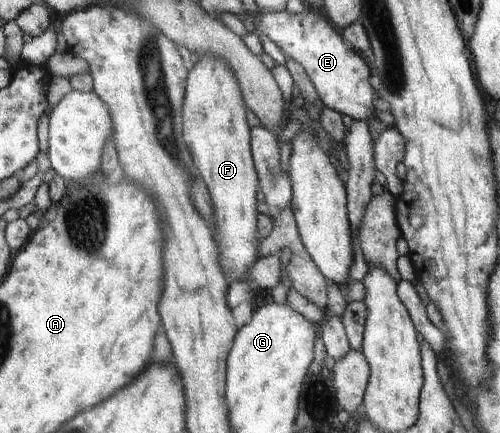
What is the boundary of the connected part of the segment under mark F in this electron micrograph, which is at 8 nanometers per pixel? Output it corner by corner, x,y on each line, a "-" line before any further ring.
201,56
189,71
188,86
185,91
184,106
184,142
193,155
195,166
199,171
199,178
204,181
213,202
215,210
215,230
219,234
219,248
221,248
221,268
225,274
237,281
247,279
249,270
257,260
257,188
260,178
255,174
252,148
249,148
249,126
245,122
245,108
241,100
241,88
237,84
237,76
233,68
229,68
223,60
215,56

